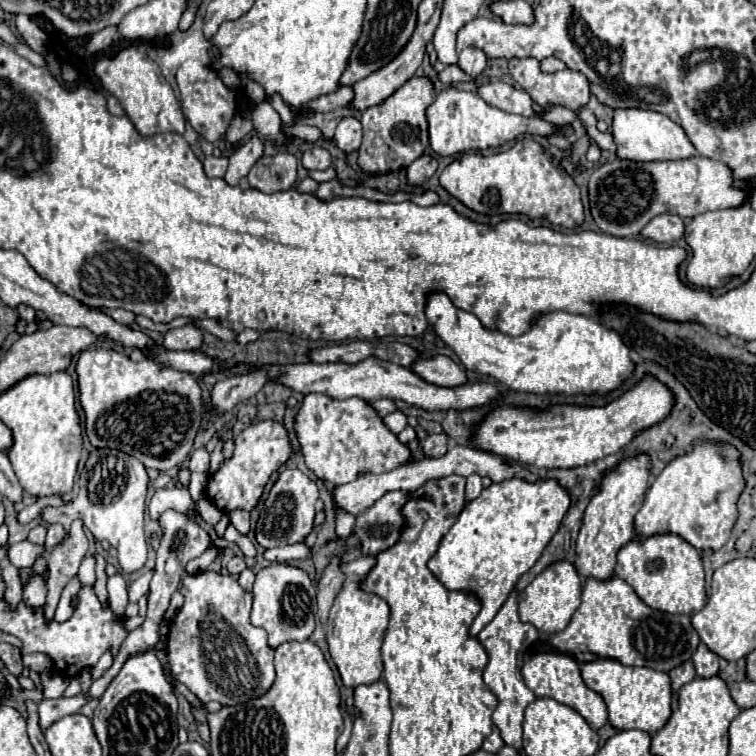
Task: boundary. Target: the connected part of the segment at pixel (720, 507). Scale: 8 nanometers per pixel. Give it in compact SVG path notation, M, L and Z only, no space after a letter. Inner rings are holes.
M704 440L692 452L668 462L654 478L640 512L634 518L638 538L670 532L682 536L696 550L720 550L738 518L738 496L746 488L740 452L722 440ZM700 526L700 530L696 530Z

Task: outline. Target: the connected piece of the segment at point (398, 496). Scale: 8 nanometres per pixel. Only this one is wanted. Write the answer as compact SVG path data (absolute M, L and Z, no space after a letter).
M390 492L382 496L366 514L356 518L354 536L362 544L362 554L380 554L392 548L406 528L402 506L412 498L410 492Z

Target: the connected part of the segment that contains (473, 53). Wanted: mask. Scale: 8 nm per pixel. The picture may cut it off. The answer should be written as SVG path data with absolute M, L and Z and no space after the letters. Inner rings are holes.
M468 46L468 48L464 48L464 50L460 52L458 66L460 66L466 74L478 78L478 74L482 74L482 70L486 68L486 62L488 62L488 56L484 54L484 50Z

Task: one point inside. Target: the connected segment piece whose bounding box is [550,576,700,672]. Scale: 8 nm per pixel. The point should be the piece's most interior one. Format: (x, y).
(612, 622)

